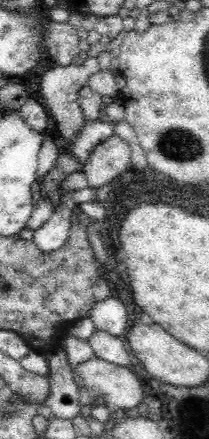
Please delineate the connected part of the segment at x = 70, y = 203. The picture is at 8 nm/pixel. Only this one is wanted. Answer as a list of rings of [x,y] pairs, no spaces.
[[[88,187],[62,194],[48,222],[34,231],[33,241],[41,254],[54,252],[64,244],[69,235],[74,208],[82,202],[92,202],[94,194],[95,191]]]

